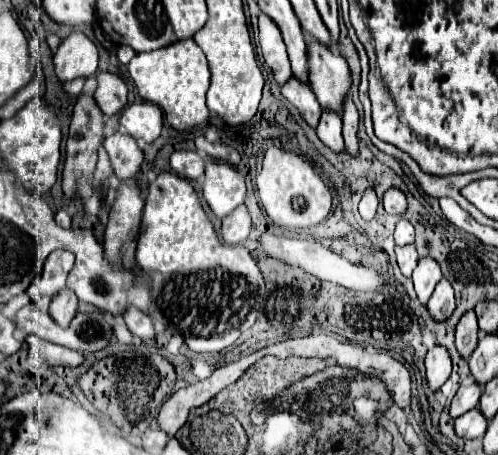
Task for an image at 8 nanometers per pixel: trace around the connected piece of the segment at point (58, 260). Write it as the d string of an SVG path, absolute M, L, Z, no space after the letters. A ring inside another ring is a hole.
M56 250L46 258L44 272L40 274L40 280L36 278L34 284L42 290L42 294L52 298L62 288L66 288L66 276L72 266L74 266L74 254L64 252L64 250Z

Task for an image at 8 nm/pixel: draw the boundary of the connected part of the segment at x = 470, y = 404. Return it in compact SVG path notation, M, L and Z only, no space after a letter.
M470 380L468 384L460 386L458 392L456 392L456 396L454 396L454 400L452 400L450 416L452 416L452 418L458 418L458 416L462 416L464 412L472 410L474 406L478 406L480 396L482 396L482 388L480 388L480 384L474 384L474 382Z

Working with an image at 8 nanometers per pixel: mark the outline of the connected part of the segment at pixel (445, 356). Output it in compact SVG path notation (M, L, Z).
M434 346L426 354L426 382L430 390L438 390L450 376L452 360L446 348Z

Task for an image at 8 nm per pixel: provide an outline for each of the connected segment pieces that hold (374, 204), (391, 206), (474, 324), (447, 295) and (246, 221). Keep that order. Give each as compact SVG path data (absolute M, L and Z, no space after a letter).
M366 188L364 194L362 194L362 200L360 200L360 214L364 220L370 220L374 214L376 214L376 208L378 208L378 196L374 192L374 188Z
M386 190L384 192L384 198L382 198L382 206L388 214L396 214L400 216L404 210L406 210L406 196L400 192L400 190Z
M470 310L460 318L460 322L456 326L456 348L458 348L458 352L464 358L468 358L476 348L476 340L478 340L478 316L474 310Z
M444 278L436 284L430 300L428 300L428 310L436 320L446 320L452 310L454 310L454 290L452 284L446 282Z
M242 204L222 220L222 238L226 240L226 244L240 244L248 238L250 226L252 226L252 220L248 214L248 208Z

